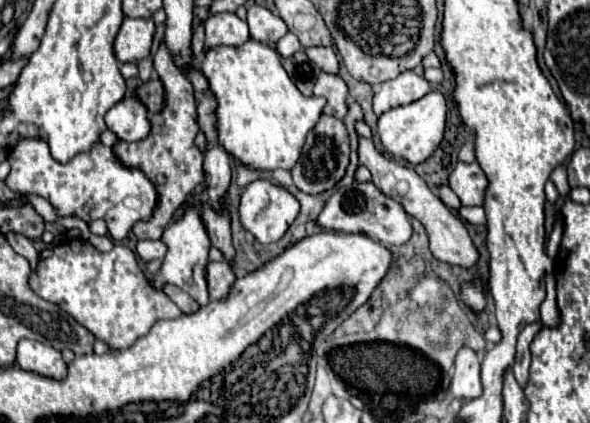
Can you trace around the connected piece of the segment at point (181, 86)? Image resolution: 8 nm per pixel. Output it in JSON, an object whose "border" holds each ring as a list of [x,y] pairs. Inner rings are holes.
{"border":[[[165,43],[155,53],[153,65],[165,85],[165,95],[167,95],[165,109],[151,117],[151,133],[147,139],[135,141],[135,143],[121,141],[117,145],[117,153],[121,157],[119,161],[125,167],[143,171],[149,181],[155,181],[155,177],[159,173],[163,173],[167,177],[167,183],[157,187],[159,199],[157,199],[157,207],[155,207],[153,215],[147,221],[137,221],[131,229],[137,235],[137,239],[159,239],[163,235],[165,227],[169,225],[173,213],[177,211],[177,207],[183,205],[183,201],[189,197],[189,193],[193,193],[205,179],[203,153],[193,143],[195,135],[199,133],[197,107],[193,101],[193,87],[189,85],[189,79],[185,77],[185,73],[181,73],[181,69],[177,69],[177,65],[173,65],[173,57],[169,57]]]}

